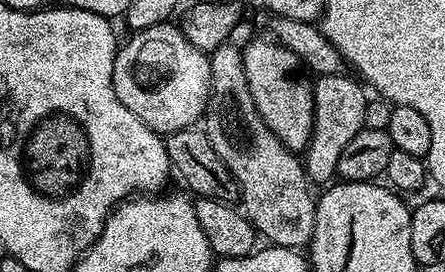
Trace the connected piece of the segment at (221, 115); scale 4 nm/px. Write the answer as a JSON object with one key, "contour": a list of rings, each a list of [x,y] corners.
{"contour":[[[220,45],[210,56],[209,66],[211,83],[203,128],[207,139],[211,139],[211,147],[215,147],[215,155],[223,159],[235,179],[240,208],[269,245],[304,250],[313,234],[317,207],[314,194],[309,194],[311,185],[302,158],[294,150],[283,147],[271,127],[263,123],[255,99],[251,99],[251,89],[247,87],[238,46]]]}

